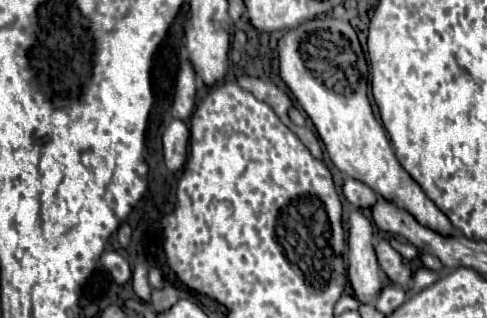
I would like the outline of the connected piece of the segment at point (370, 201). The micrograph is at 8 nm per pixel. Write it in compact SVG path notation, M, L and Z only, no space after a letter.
M347 177L343 183L343 195L349 203L353 203L353 207L359 209L371 209L377 203L377 193L365 183L351 177Z

